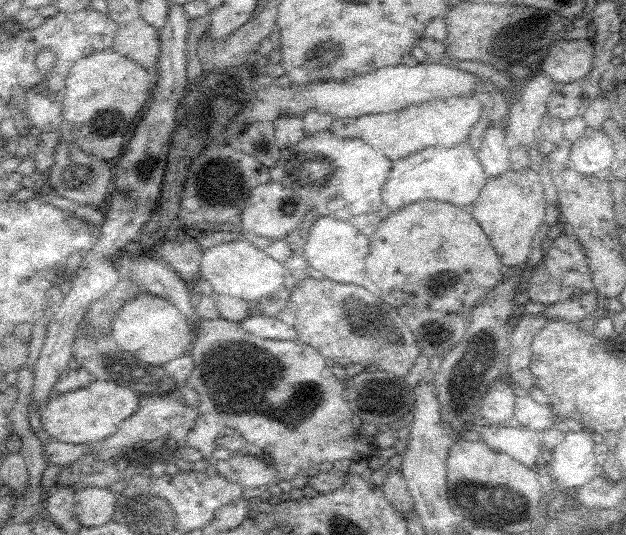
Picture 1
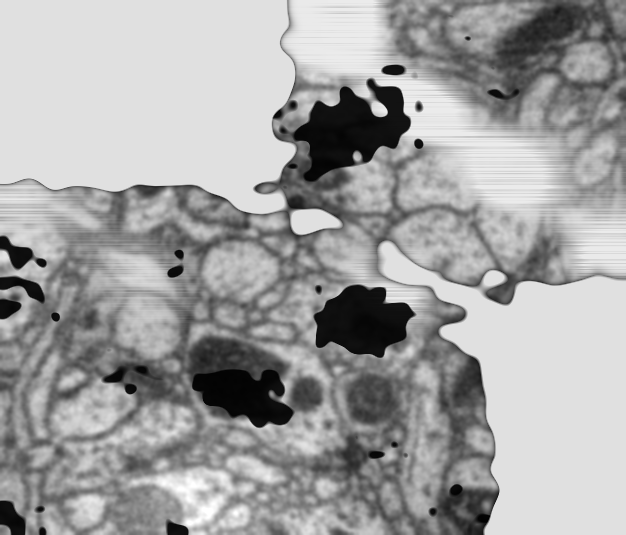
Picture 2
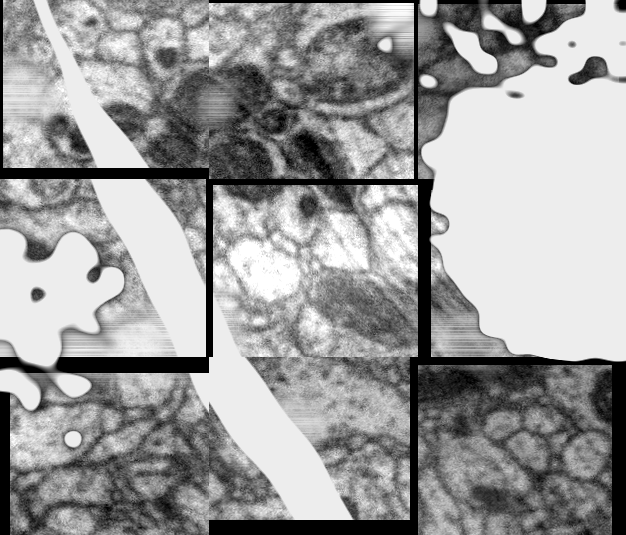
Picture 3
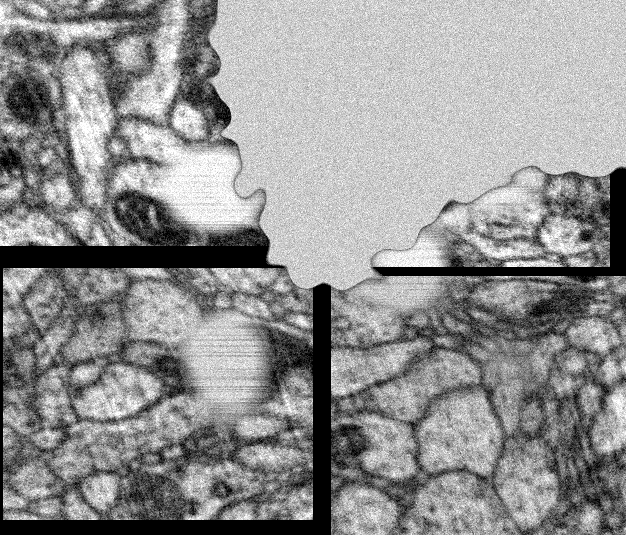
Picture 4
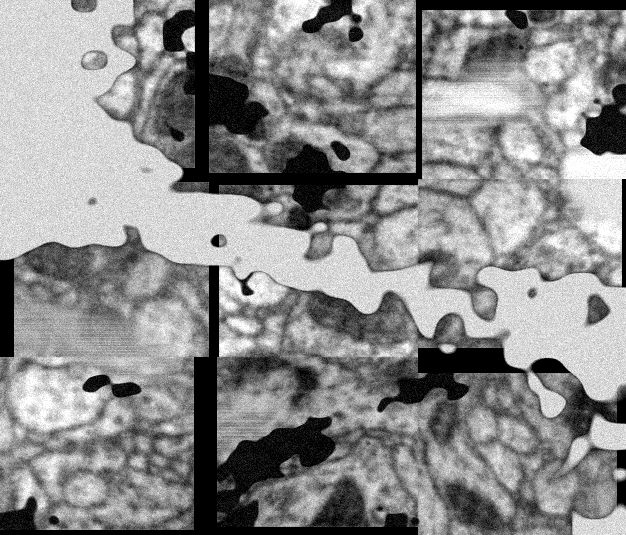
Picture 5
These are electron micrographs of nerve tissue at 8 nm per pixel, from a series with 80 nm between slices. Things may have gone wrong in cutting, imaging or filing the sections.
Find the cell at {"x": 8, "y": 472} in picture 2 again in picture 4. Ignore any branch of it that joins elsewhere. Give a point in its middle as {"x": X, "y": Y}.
{"x": 33, "y": 479}

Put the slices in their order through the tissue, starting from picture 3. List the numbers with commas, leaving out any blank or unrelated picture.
3, 5, 1, 2, 4

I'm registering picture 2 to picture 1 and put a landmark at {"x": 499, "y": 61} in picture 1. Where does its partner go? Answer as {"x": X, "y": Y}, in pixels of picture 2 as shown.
{"x": 501, "y": 63}

